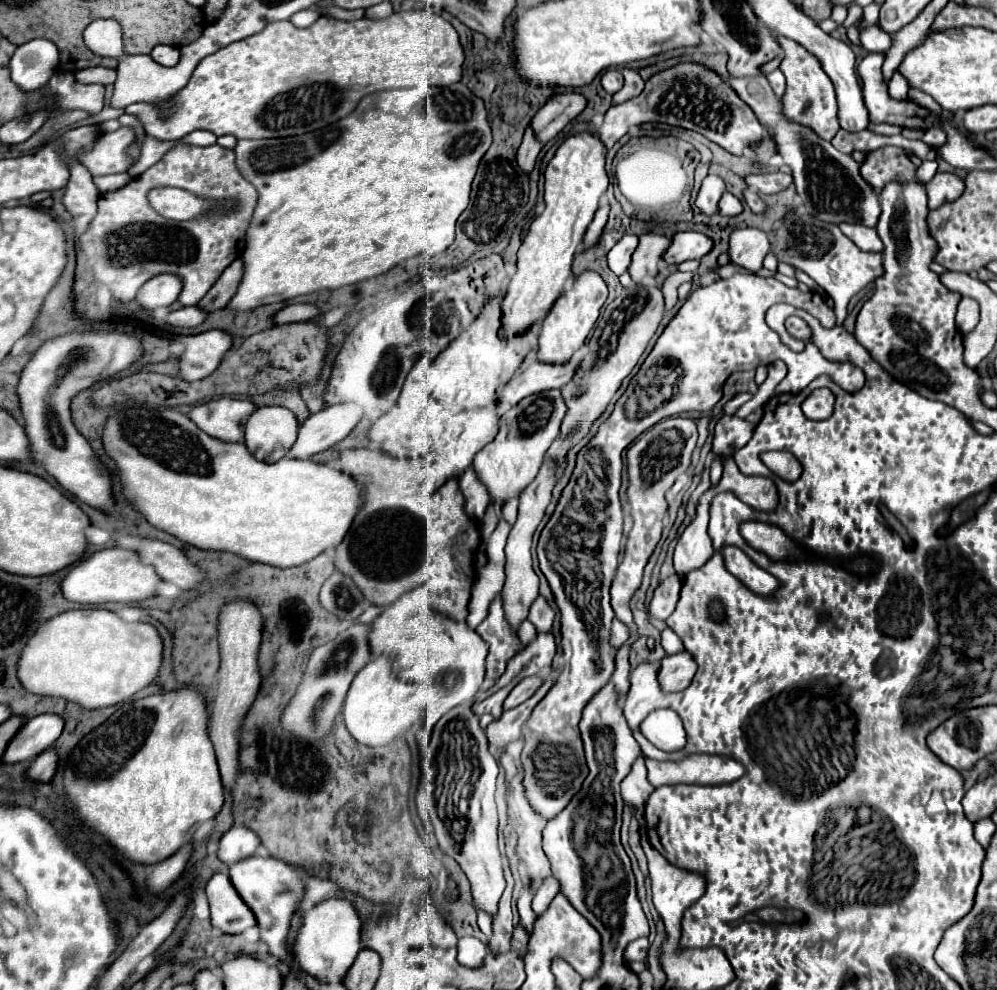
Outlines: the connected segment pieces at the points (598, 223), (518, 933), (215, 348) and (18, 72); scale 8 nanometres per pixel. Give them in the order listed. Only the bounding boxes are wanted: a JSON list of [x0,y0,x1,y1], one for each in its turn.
[[583,201,611,249],[513,925,529,957],[179,329,233,381],[11,39,57,93]]

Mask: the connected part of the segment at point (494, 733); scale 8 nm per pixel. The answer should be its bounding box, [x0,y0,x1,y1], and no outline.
[485,681,553,749]

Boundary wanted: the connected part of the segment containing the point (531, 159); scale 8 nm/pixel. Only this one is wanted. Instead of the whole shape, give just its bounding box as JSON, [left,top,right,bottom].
[517,125,543,173]

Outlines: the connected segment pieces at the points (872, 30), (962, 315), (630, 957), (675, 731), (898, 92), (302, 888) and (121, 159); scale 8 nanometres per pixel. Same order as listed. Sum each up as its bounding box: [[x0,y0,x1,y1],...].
[[861,25,891,53],[957,297,979,333],[623,937,649,961],[641,709,685,751],[889,71,909,99],[229,855,309,965],[81,127,139,175]]

